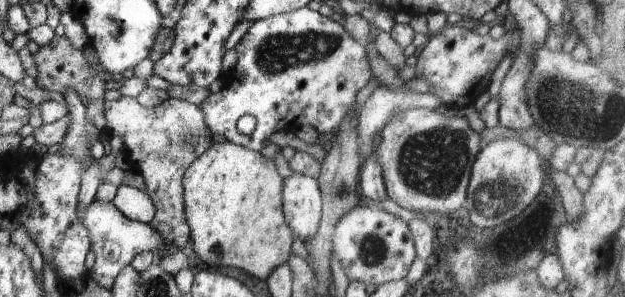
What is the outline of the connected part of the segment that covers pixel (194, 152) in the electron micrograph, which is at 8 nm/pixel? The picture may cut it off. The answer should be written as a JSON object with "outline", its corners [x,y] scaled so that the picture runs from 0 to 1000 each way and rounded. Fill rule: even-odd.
{"outline":[[[213,327],[170,340],[170,448],[197,461],[197,512],[213,572],[232,606],[232,643],[240,657],[250,717],[240,764],[256,795],[253,872],[293,845],[304,811],[304,768],[296,741],[294,633],[291,599],[306,559],[338,488],[342,488],[338,441],[328,411],[320,357],[290,333],[267,333],[258,354],[232,364]]]}

